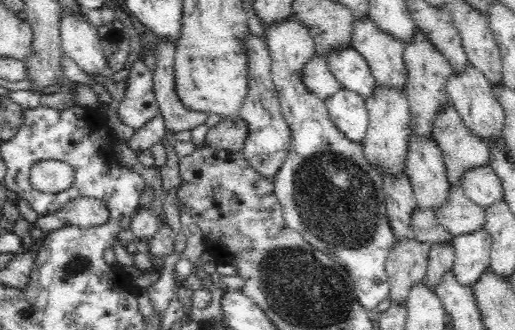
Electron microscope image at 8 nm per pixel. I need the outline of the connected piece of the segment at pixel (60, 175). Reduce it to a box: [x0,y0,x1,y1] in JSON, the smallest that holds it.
[29,161,73,192]

